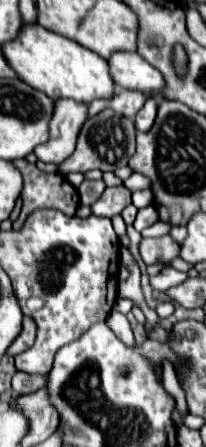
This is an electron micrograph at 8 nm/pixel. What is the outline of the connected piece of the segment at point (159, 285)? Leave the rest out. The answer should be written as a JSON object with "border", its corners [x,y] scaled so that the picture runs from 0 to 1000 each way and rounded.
{"border":[[[806,595],[806,600],[786,600],[777,613],[757,613],[757,617],[728,622],[728,640],[738,640],[748,649],[786,649],[786,653],[796,653],[796,649],[816,649],[816,644],[835,644],[835,640],[893,631],[903,622],[913,622],[903,609],[864,609],[864,604]]]}

